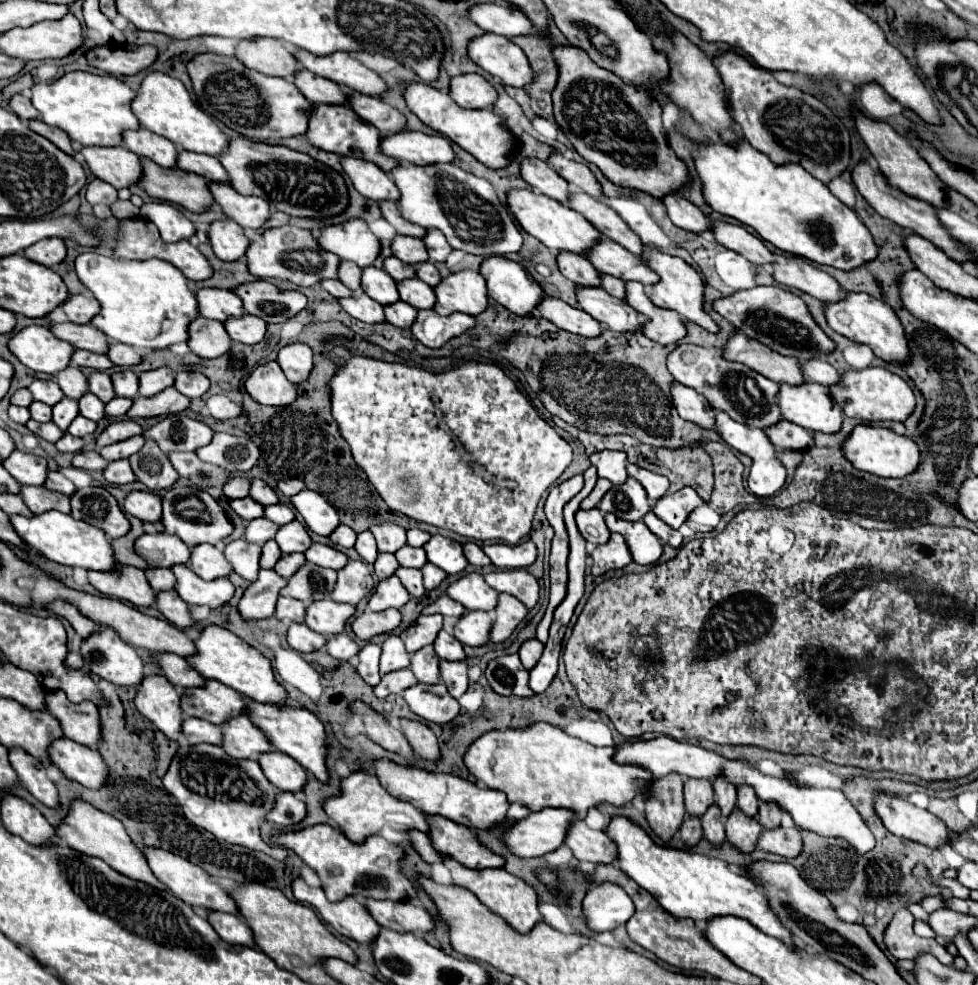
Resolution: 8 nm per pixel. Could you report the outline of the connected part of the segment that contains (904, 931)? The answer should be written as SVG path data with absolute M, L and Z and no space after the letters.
M902 909L894 915L892 923L884 933L884 941L892 959L916 959L922 953L934 955L944 965L954 965L954 957L940 947L934 939L924 939L914 933L914 917L908 909Z

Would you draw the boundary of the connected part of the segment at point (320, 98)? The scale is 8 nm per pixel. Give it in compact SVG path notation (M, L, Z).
M300 69L298 77L294 77L294 85L302 91L302 95L312 103L312 105L348 105L350 91L342 89L338 83L324 79L308 69Z

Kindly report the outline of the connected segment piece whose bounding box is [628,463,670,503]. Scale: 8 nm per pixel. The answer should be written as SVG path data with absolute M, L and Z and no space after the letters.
M628 463L628 475L642 483L642 487L646 489L646 493L648 493L648 497L650 497L652 503L658 501L660 497L664 497L668 493L668 485L670 483L668 483L666 477L662 477L658 473L650 473L650 471L646 471L646 469L638 467L638 465Z

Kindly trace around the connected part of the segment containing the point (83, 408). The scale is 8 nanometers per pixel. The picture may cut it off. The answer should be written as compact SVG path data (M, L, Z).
M86 393L86 397L82 397L78 405L80 405L80 415L90 421L98 423L104 417L104 403L98 401L98 397L94 397L92 393Z

